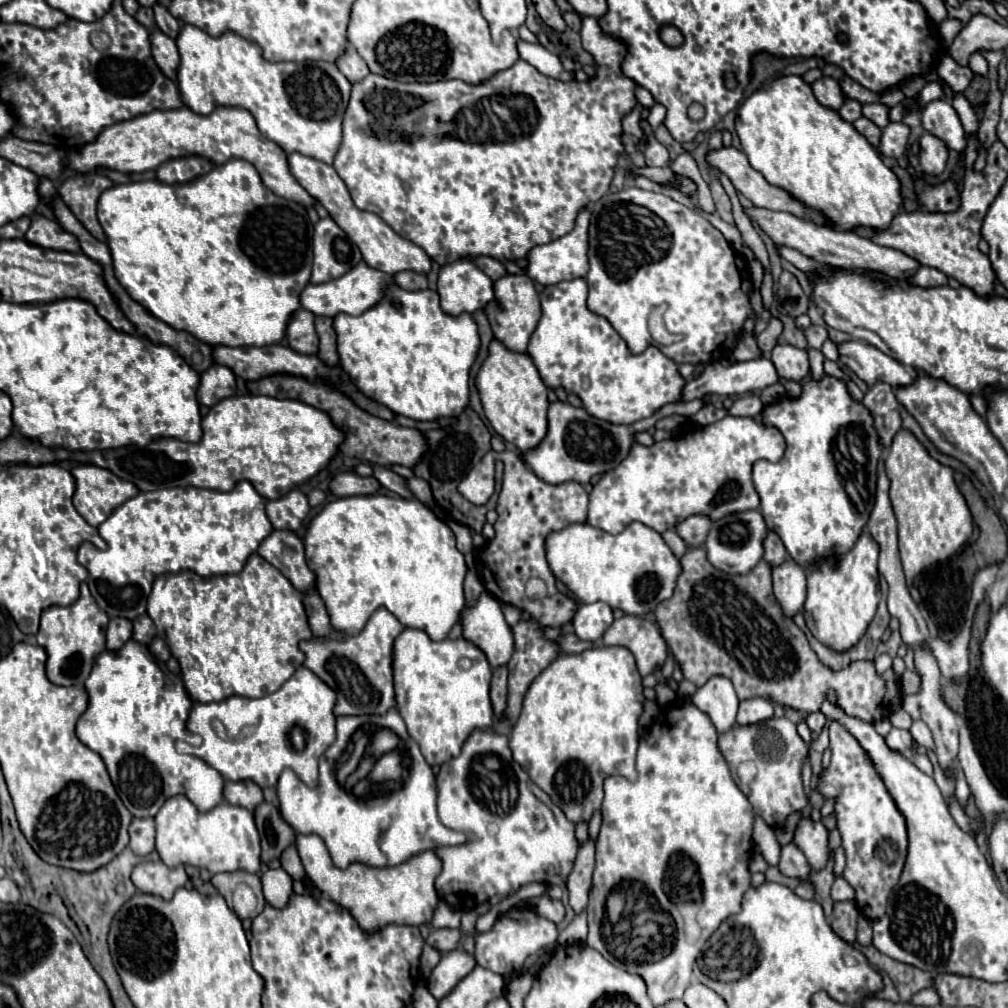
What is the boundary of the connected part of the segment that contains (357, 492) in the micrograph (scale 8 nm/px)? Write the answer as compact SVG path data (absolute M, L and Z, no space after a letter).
M355 472L339 474L331 482L331 492L335 496L369 496L369 494L375 494L379 488L381 484L373 476L363 478Z

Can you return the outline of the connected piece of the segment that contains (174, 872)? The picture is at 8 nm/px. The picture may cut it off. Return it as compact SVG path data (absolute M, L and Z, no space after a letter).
M141 862L133 868L133 884L143 894L157 894L165 900L173 898L173 892L187 882L183 866L169 868L163 862Z

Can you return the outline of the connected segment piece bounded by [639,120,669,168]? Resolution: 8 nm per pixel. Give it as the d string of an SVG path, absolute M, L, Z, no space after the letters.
M647 120L639 121L640 127L648 137L649 146L645 148L643 156L645 156L645 162L647 166L657 166L657 168L663 168L663 166L669 166L669 152L665 146L661 146L657 140L650 126L647 126Z

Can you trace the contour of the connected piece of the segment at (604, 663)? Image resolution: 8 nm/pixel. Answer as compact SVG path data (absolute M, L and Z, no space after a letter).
M597 646L593 650L585 650L583 654L569 654L569 656L561 654L555 662L551 662L543 670L541 676L535 678L535 682L529 688L529 692L525 694L521 716L519 716L519 720L513 726L513 732L509 736L509 748L513 752L513 760L519 762L521 768L529 774L529 778L551 796L551 800L565 812L565 816L571 822L589 820L593 816L593 812L603 802L603 782L605 782L605 778L609 778L613 774L635 778L635 774L637 774L635 772L635 754L637 754L637 746L639 746L639 718L643 714L643 702L645 702L645 696L643 696L643 678L637 672L637 666L633 662L633 654L629 650L625 650L621 646Z

